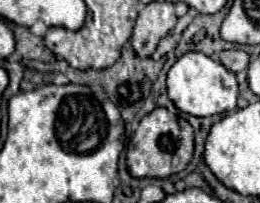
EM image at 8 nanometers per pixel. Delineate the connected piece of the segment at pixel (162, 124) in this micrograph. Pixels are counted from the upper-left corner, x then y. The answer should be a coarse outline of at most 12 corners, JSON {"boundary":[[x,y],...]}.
{"boundary":[[166,107],[134,131],[132,177],[170,177],[194,155],[192,125]]}

